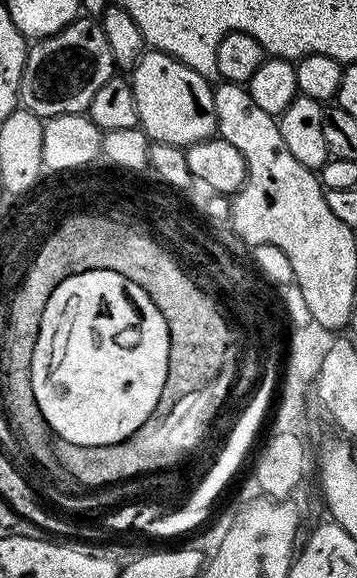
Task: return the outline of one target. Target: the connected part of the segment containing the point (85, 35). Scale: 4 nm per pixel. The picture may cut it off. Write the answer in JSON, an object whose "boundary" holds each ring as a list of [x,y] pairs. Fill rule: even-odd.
{"boundary":[[[77,18],[53,36],[37,39],[29,47],[24,77],[20,83],[20,104],[41,118],[87,113],[90,102],[94,102],[94,94],[98,94],[103,84],[110,82],[116,71],[116,63],[110,54],[110,42],[106,42],[103,23],[96,18]]]}

